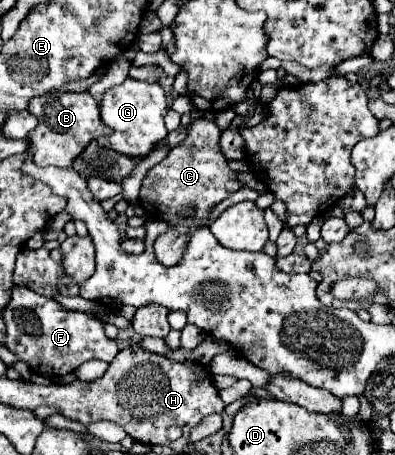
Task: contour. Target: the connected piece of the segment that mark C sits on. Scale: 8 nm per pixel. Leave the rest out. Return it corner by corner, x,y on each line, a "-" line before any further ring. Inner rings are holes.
197,119
189,127
189,133
181,145
171,149
169,155
147,173
139,191
139,205
145,209
147,217
163,219
169,225
189,225
189,231
197,231
197,227
207,225
209,211
217,203
243,187
243,183
237,181
237,173
233,173
227,165
227,159
219,147
219,137
221,129
217,129
215,121
-
185,205
195,209
191,219
179,217

